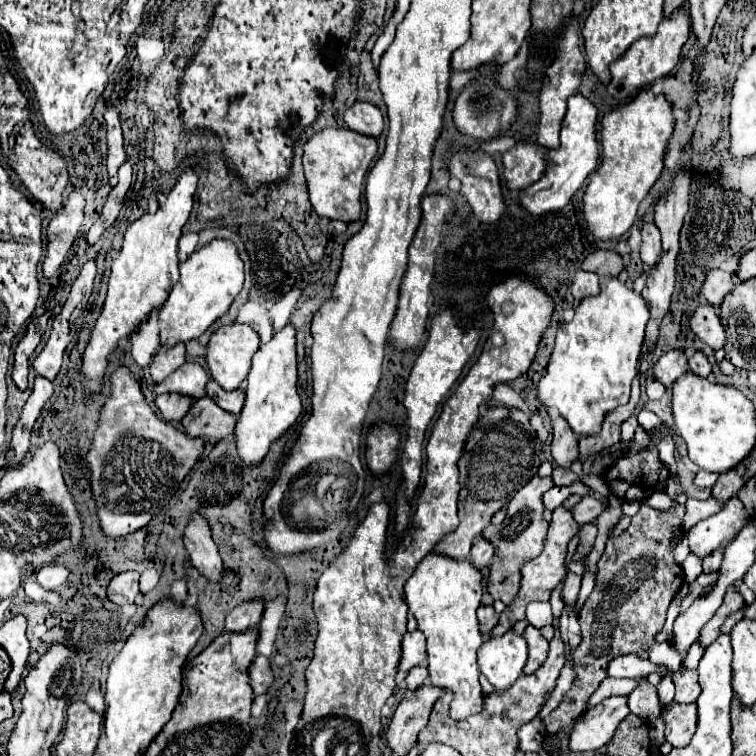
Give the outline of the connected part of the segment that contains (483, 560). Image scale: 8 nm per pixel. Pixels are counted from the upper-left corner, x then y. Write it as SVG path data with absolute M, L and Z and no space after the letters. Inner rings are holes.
M477 538L475 544L473 544L473 548L471 548L469 562L475 564L475 568L481 568L481 570L483 570L483 568L489 564L491 556L493 556L493 546L491 546L491 542L487 542L487 540L483 540L483 538Z

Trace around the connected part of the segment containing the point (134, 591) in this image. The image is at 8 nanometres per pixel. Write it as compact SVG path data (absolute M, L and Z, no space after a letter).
M121 572L107 584L107 600L123 606L133 604L135 596L139 594L139 574L137 572Z

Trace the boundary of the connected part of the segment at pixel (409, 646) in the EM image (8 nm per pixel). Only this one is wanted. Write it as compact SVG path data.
M415 630L415 632L407 632L401 640L401 660L399 660L399 668L401 672L409 672L413 666L421 664L427 658L425 654L425 636Z

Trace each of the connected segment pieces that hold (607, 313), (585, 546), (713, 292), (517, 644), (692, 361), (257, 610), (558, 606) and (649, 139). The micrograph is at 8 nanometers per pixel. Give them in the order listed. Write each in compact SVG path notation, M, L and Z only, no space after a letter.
M607 278L601 282L599 296L583 298L575 310L575 318L561 324L555 338L555 348L551 352L549 364L537 384L537 400L545 408L555 408L577 436L591 436L601 430L603 418L621 404L627 404L631 394L631 382L639 374L639 354L645 338L645 324L649 320L649 310L645 300L619 278Z
M585 524L581 528L581 532L579 532L579 546L577 546L577 552L573 554L573 560L581 560L581 558L585 558L591 552L595 536L597 536L597 526L595 524Z
M711 270L701 286L701 296L705 298L705 302L709 302L711 306L719 306L723 302L723 296L727 292L731 292L731 288L735 288L735 280L733 274L723 272L723 270Z
M513 630L489 638L479 648L479 670L497 688L509 688L521 674L527 662L527 642Z
M695 352L695 354L689 358L689 370L691 370L693 374L697 374L697 376L707 378L707 376L711 374L711 364L709 364L709 360L705 358L703 352Z
M253 598L249 602L237 604L225 620L225 630L227 632L243 632L243 628L251 628L255 624L259 624L263 616L263 600L261 598Z
M560 582L558 586L552 591L549 601L555 619L560 619L564 607L564 603L561 597L561 591L562 591L562 583Z
M641 90L631 102L613 108L601 118L601 166L591 172L583 194L587 230L597 240L617 240L633 226L639 202L649 194L663 170L663 154L673 134L673 124L671 104L665 102L663 94L653 94L651 90Z

